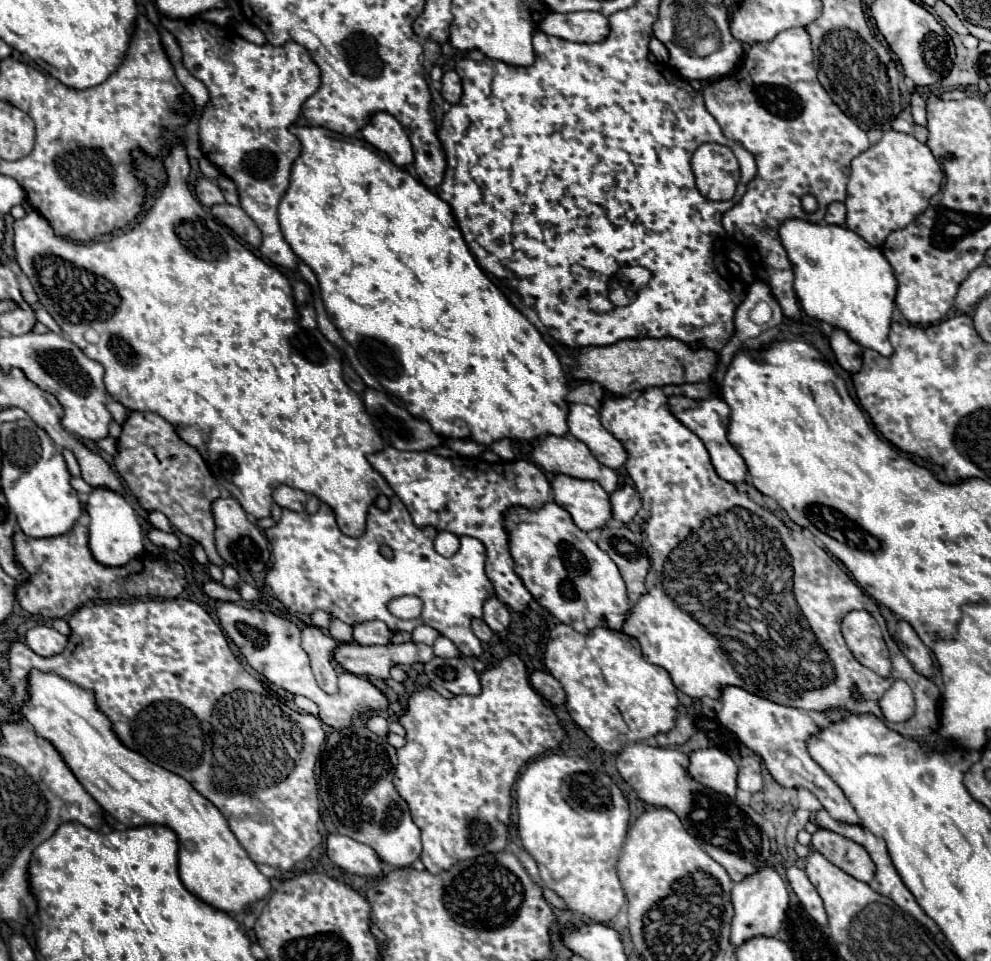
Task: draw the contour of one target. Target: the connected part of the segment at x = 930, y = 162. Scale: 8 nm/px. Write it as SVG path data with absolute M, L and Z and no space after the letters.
M889 130L883 134L883 138L871 146L867 152L859 154L853 162L851 162L851 174L849 174L849 182L847 182L847 228L857 232L867 244L871 246L881 246L883 240L899 228L905 228L907 224L911 224L911 220L915 220L915 216L919 212L925 212L931 196L935 192L939 192L943 180L943 172L939 168L939 162L935 160L935 156L931 156L931 150L917 142L913 136L909 134L901 134L895 130Z

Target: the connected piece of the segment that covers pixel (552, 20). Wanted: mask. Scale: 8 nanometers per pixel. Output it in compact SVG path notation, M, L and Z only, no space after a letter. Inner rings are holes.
M549 12L539 22L539 30L543 30L549 36L557 36L571 42L599 42L607 36L609 24L607 18L599 12Z

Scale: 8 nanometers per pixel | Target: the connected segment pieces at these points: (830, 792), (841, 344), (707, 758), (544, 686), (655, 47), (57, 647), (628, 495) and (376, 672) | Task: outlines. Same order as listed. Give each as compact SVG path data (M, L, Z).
M723 686L721 688L721 710L717 712L719 722L729 728L747 748L751 748L755 754L759 754L769 770L769 774L785 788L797 788L805 786L811 790L823 808L835 818L843 820L847 824L859 824L859 816L851 802L845 798L843 790L825 774L825 770L813 762L813 758L807 752L805 742L819 730L819 726L801 710L775 704L767 698L755 696L743 688L737 686Z
M835 330L833 336L831 336L831 348L835 352L835 358L837 358L837 364L855 374L859 372L861 368L861 346L855 344L843 330Z
M719 748L695 750L689 754L689 774L699 780L699 784L723 792L727 796L735 796L737 790L737 766L729 758L729 754Z
M533 672L531 674L531 684L533 688L551 704L559 706L565 702L565 690L559 680L555 680L549 672Z
M652 37L649 43L649 51L657 60L663 60L663 62L667 62L669 60L669 52L667 52L667 48L663 46L657 38Z
M35 626L27 632L25 642L39 656L55 656L63 652L67 644L67 636L59 634L55 628L49 628L49 626Z
M623 484L611 494L611 504L613 504L613 518L627 524L633 520L633 516L641 508L641 498L635 486Z
M419 642L387 644L387 646L361 646L361 644L341 644L335 652L335 660L351 674L375 676L381 680L389 678L393 666L405 664L425 664L433 660L433 648Z

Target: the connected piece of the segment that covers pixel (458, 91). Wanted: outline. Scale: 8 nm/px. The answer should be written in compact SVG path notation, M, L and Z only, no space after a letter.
M449 70L443 74L441 94L443 98L449 102L449 104L457 104L461 100L461 94L463 94L463 86L461 86L461 78Z

